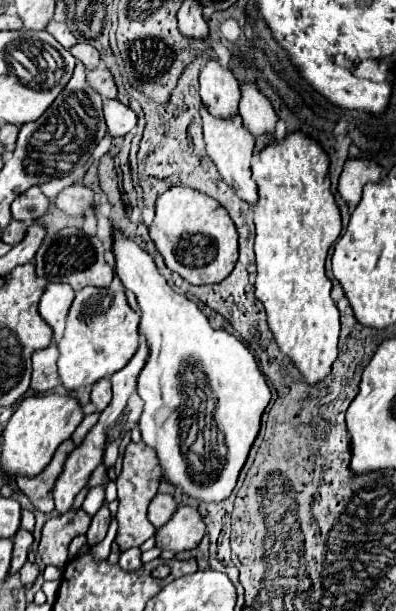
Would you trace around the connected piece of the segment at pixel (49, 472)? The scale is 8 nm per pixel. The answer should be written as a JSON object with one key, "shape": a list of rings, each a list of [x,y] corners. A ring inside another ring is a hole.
{"shape":[[[65,440],[65,442],[57,448],[53,460],[47,464],[47,468],[45,468],[41,474],[37,474],[37,476],[33,476],[33,478],[17,476],[17,486],[19,486],[19,490],[29,498],[29,502],[35,506],[35,510],[45,512],[45,514],[51,514],[51,512],[55,510],[53,496],[51,496],[53,484],[55,484],[55,478],[59,476],[59,472],[61,472],[61,468],[63,468],[63,462],[65,462],[67,454],[69,454],[73,448],[75,448],[73,440]]]}

